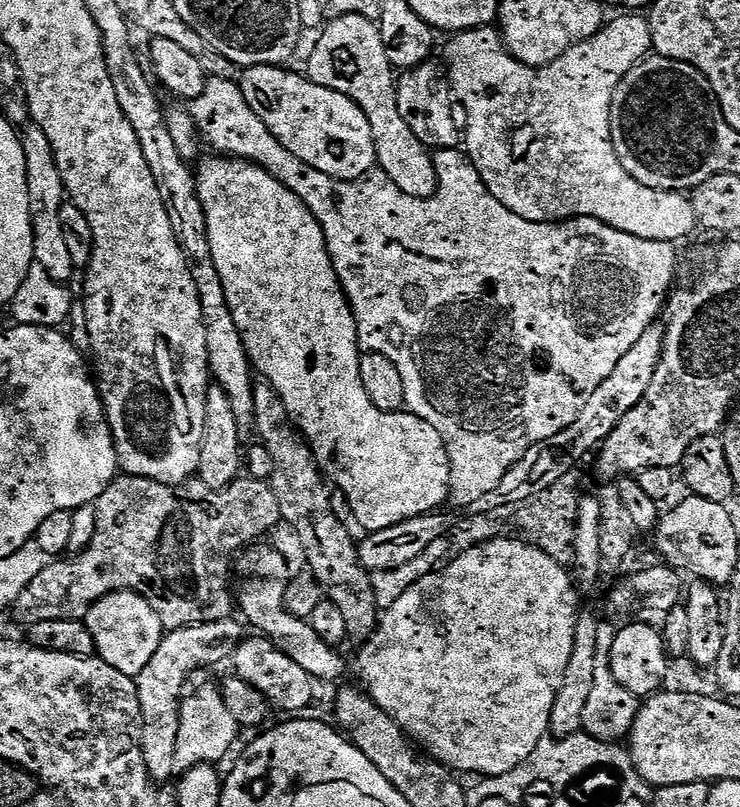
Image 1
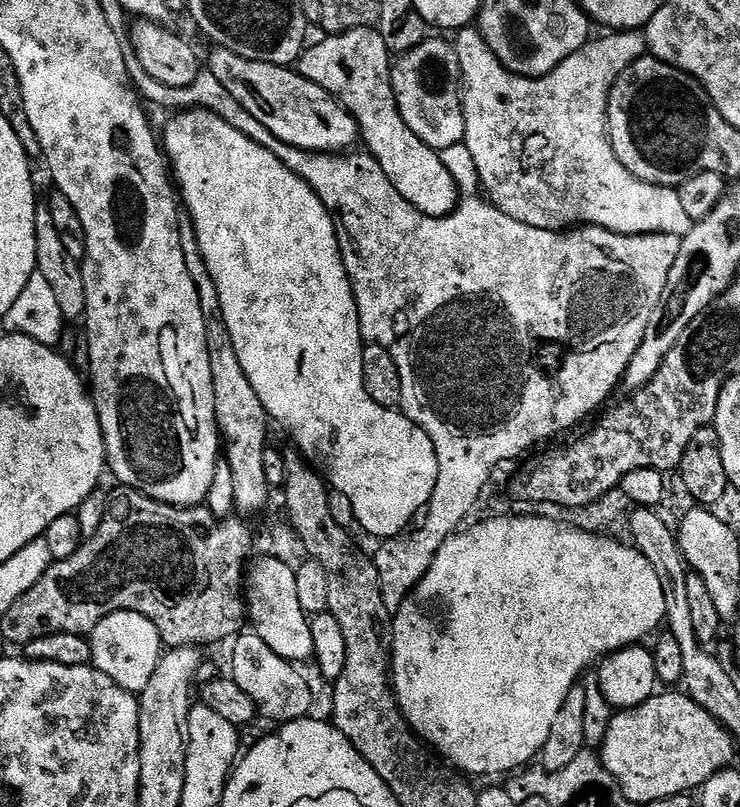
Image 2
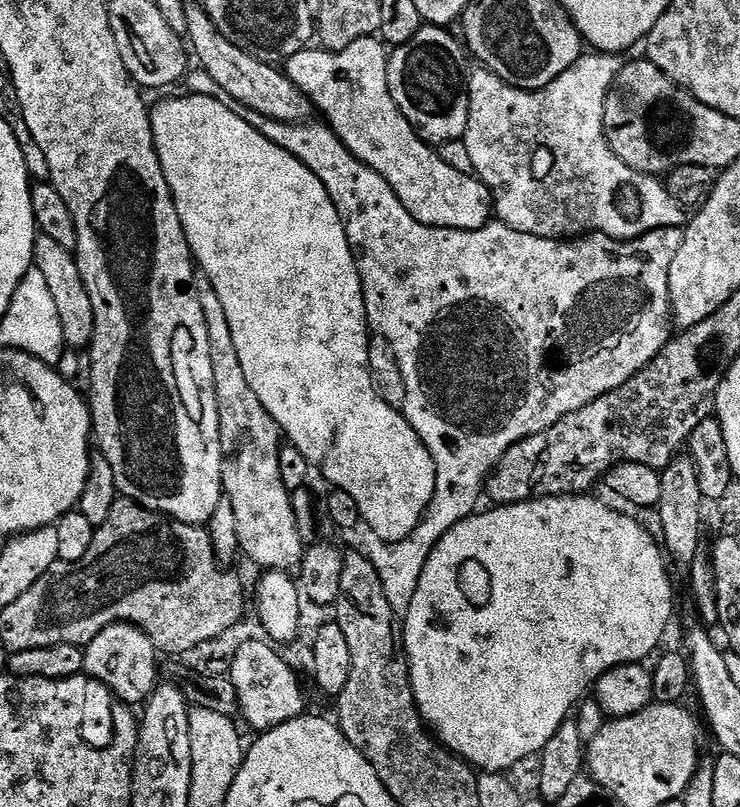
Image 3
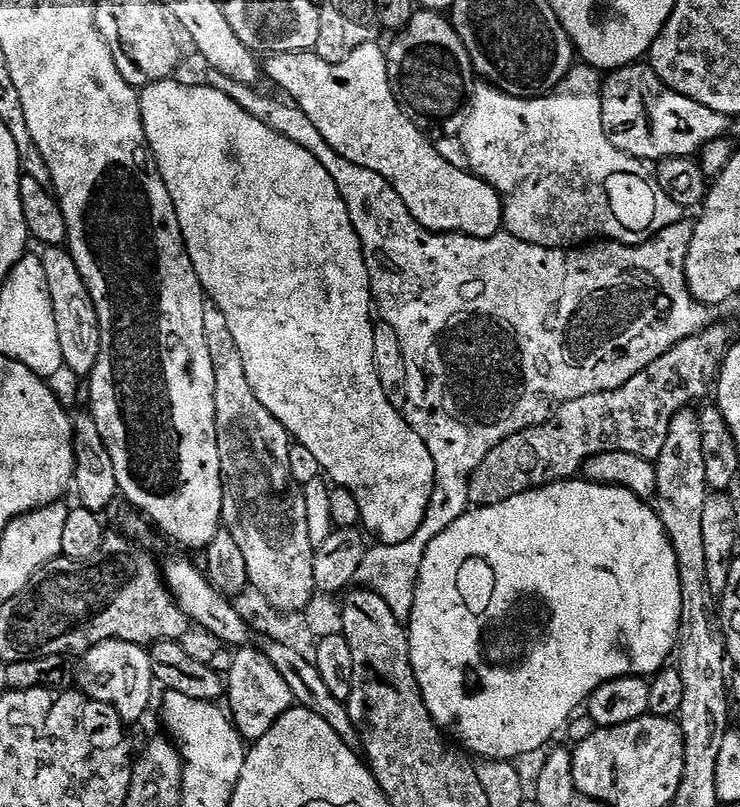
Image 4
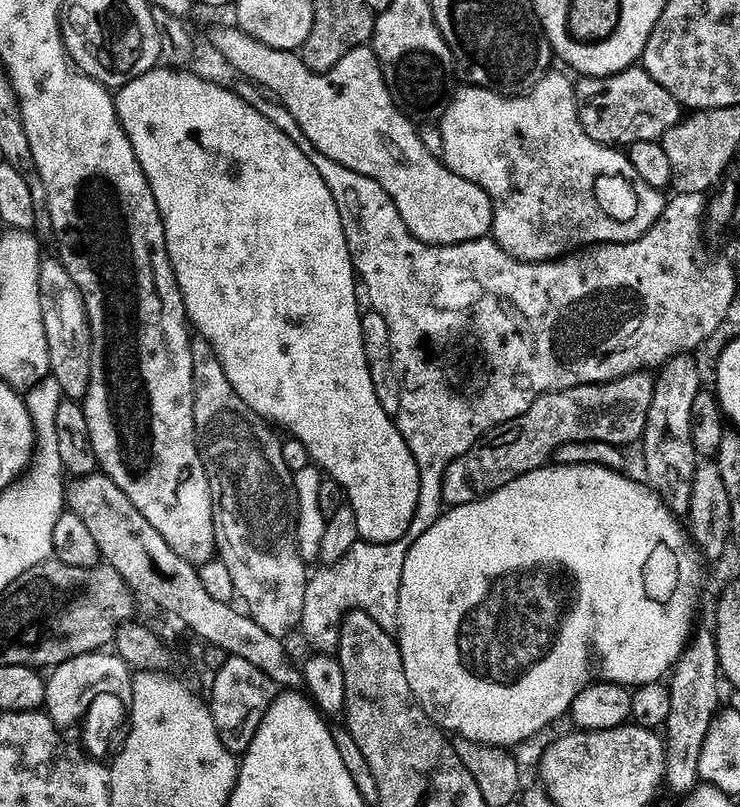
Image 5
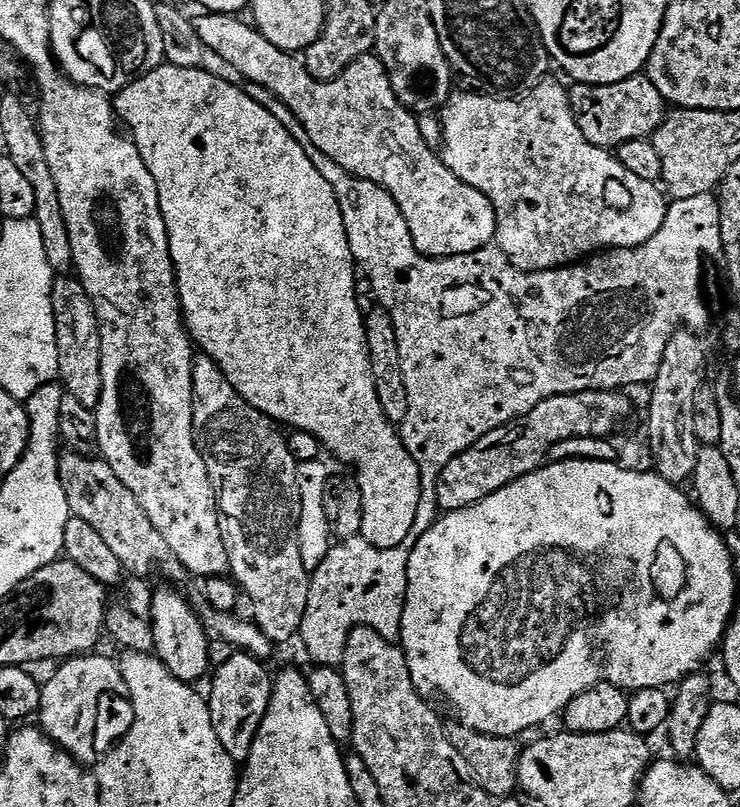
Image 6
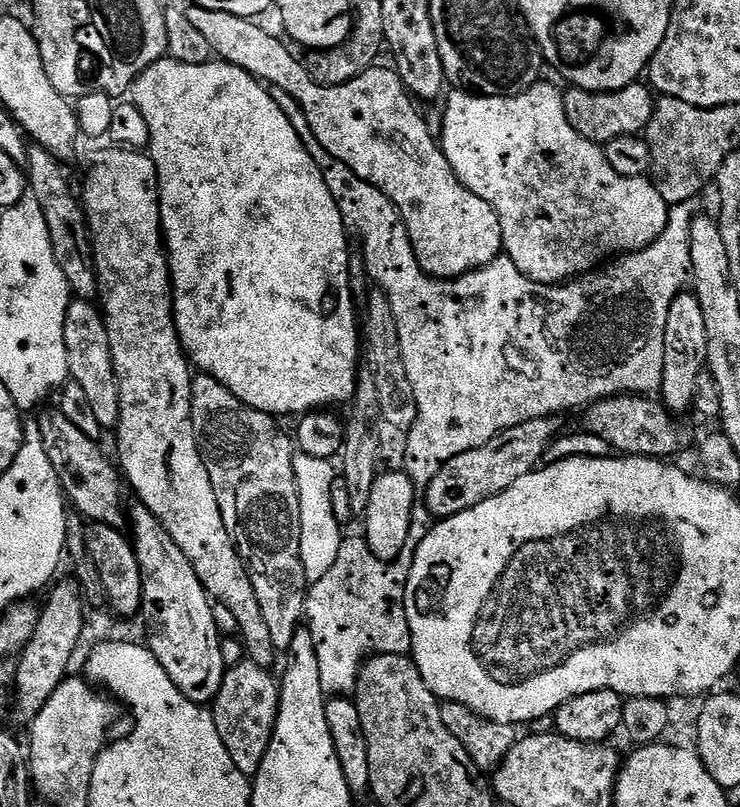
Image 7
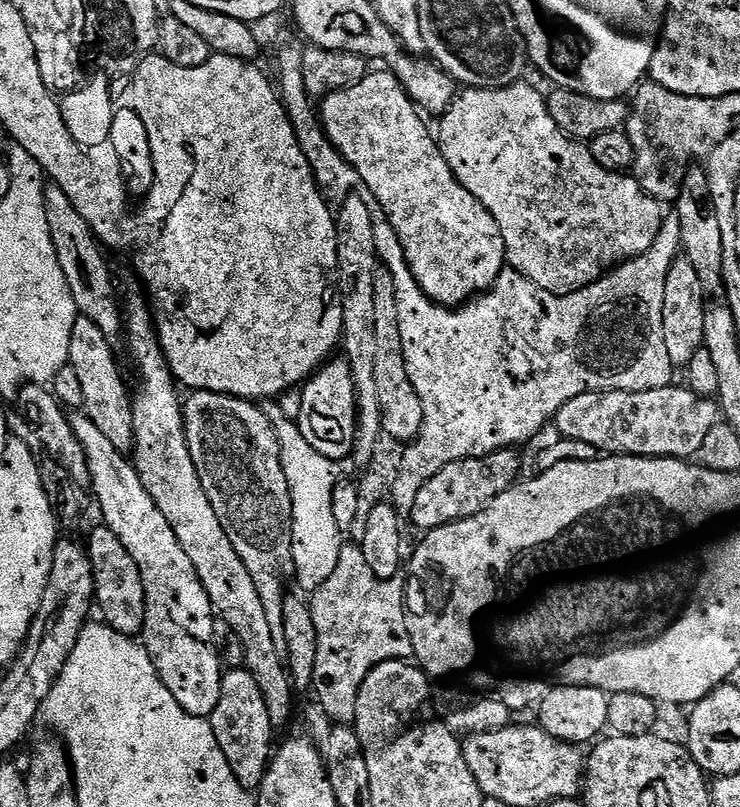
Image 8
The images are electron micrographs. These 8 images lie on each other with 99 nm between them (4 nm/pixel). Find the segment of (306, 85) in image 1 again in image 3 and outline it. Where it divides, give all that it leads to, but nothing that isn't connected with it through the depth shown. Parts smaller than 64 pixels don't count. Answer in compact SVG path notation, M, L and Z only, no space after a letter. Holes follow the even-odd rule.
M199 3L188 8L188 36L192 39L191 51L195 59L196 56L200 59L199 67L202 71L210 74L210 78L214 78L214 82L218 82L222 90L234 94L234 98L238 98L247 108L258 110L258 114L274 118L283 124L299 124L311 117L308 115L313 115L312 103L281 69L280 72L276 69L279 67L275 63L254 58L246 54L246 50L234 46L234 42L221 34L207 10Z

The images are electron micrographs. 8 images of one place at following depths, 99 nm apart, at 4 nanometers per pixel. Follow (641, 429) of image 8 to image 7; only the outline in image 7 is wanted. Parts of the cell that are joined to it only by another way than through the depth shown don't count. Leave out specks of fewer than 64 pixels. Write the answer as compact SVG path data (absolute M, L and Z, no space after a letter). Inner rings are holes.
M621 394L598 400L587 409L587 431L626 456L672 458L680 448L680 432L673 415L659 399L644 394Z

